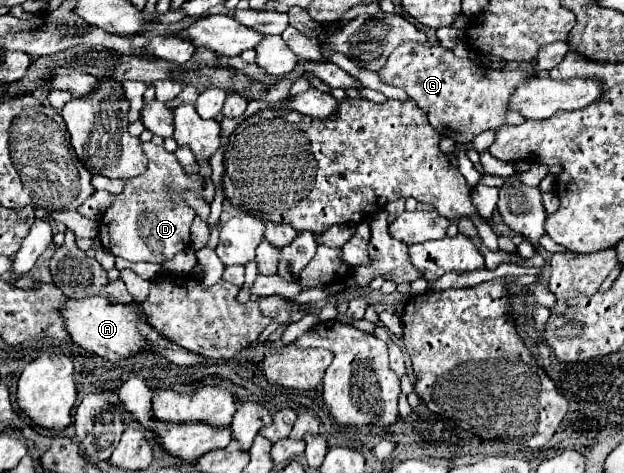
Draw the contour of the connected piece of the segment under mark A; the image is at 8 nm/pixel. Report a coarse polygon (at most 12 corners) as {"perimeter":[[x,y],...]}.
{"perimeter":[[65,299],[73,343],[119,363],[147,351],[129,305]]}

